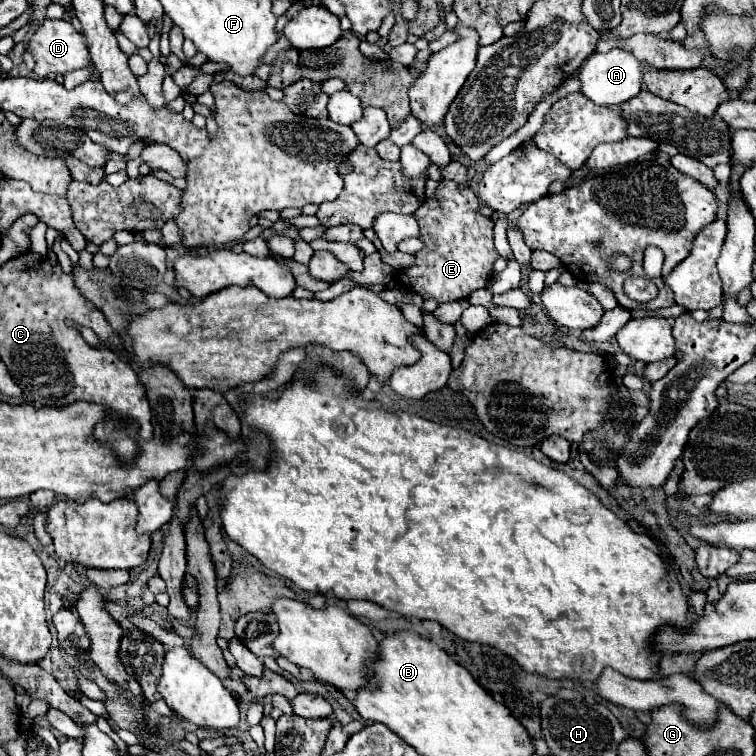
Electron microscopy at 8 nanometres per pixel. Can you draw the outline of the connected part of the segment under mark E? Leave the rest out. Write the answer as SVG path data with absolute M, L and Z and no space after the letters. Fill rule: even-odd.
M442 180L438 184L436 196L424 200L414 212L426 248L416 252L414 266L398 272L402 286L412 288L424 300L432 298L438 304L464 300L470 292L488 286L498 252L494 248L494 222L478 214L478 206L478 198L470 188L458 190L452 180Z

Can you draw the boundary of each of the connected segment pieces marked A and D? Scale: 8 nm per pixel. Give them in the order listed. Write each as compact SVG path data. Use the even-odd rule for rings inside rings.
M612 48L606 54L594 52L580 66L578 76L582 82L584 96L588 96L596 104L618 106L618 104L624 104L630 98L638 96L638 92L642 90L642 62L630 50L624 50L624 48Z
M44 20L38 30L34 32L34 36L30 38L26 50L30 50L36 58L36 68L34 68L34 74L38 78L46 78L50 72L52 74L66 74L66 72L72 72L72 70L82 70L82 68L90 68L90 80L100 80L100 74L98 70L94 68L92 64L92 58L90 58L90 50L86 46L86 40L80 32L74 30L74 26L68 22L68 20Z

